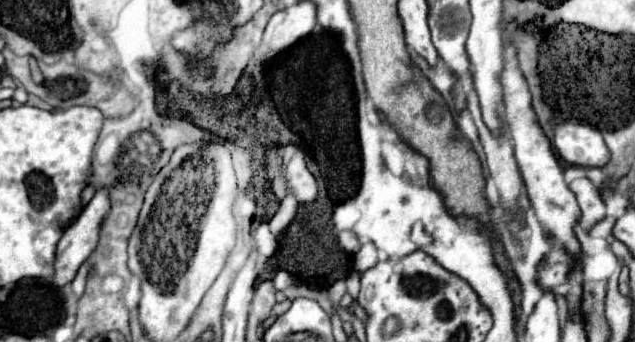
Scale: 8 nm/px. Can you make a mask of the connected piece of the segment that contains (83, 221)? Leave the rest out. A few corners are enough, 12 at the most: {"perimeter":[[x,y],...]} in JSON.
{"perimeter":[[98,188],[64,230],[54,284],[74,280],[96,250],[110,212],[110,188]]}

